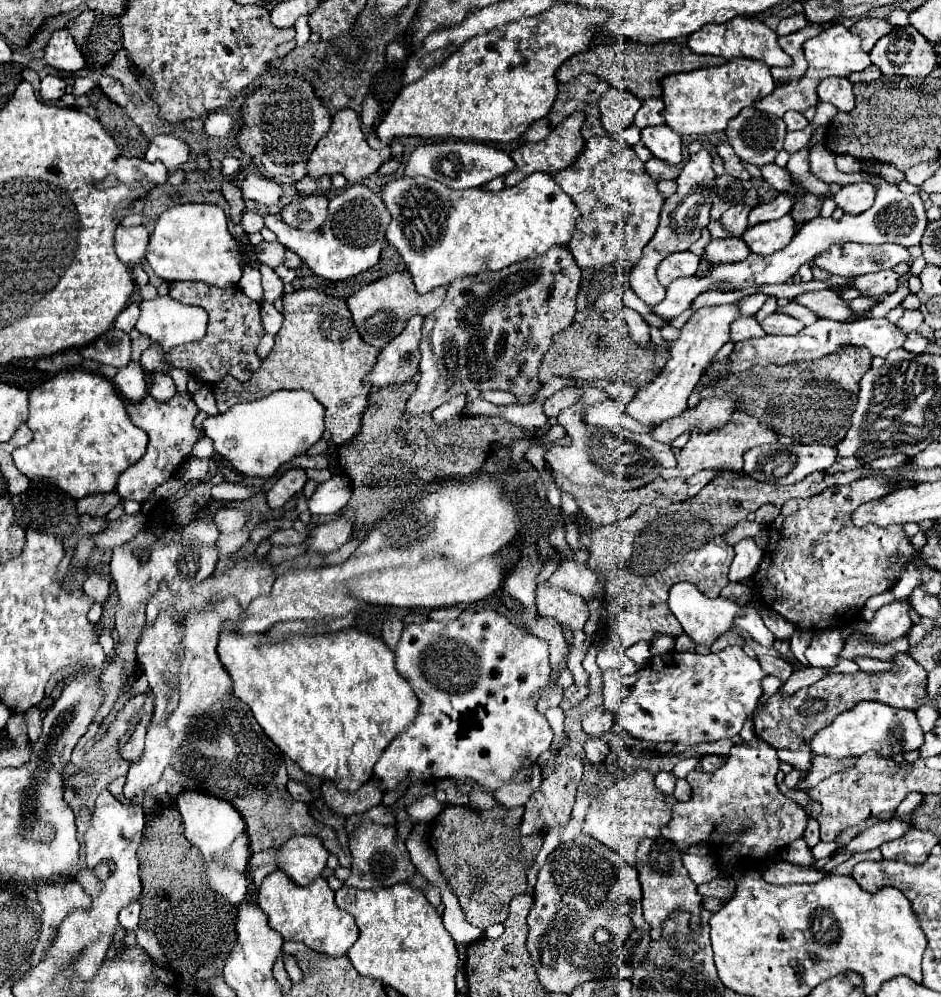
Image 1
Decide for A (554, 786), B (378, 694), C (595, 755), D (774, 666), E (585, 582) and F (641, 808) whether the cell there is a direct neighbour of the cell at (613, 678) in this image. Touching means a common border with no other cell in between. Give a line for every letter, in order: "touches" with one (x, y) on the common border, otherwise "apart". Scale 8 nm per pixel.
A: apart
B: apart
C: apart
D: touches (760, 665)
E: apart
F: apart

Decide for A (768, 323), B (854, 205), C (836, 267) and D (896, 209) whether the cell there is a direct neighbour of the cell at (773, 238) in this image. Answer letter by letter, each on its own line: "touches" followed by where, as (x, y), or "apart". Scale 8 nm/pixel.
A: apart
B: apart
C: apart
D: touches (777, 250)

